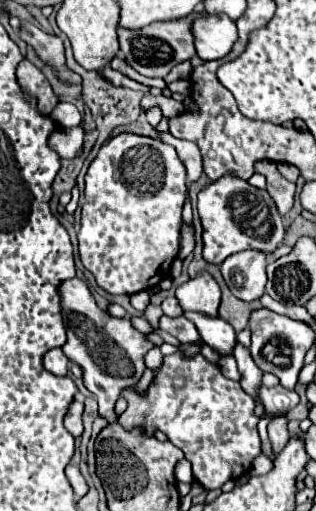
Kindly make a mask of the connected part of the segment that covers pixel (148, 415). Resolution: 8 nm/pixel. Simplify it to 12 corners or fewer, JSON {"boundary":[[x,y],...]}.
{"boundary":[[202,353],[166,355],[128,431],[184,451],[220,489],[262,451],[256,403]]}

